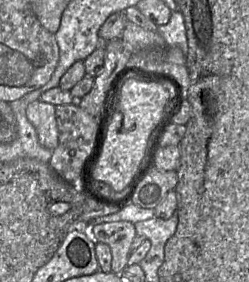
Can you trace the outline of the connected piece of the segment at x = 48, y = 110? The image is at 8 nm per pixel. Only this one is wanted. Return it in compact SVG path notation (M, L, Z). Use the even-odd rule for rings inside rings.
M40 100L33 101L26 108L26 116L35 128L40 144L54 150L58 145L55 106Z

